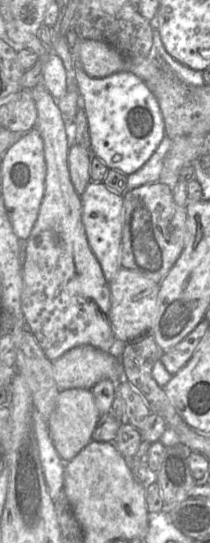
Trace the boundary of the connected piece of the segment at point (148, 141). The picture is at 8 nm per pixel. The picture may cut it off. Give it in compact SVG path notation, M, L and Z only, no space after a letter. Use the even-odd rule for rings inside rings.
M75 68L81 107L87 115L91 139L90 150L109 169L125 175L137 171L154 153L165 136L164 120L154 94L143 80L131 72L117 72L103 78L92 78L84 70Z

